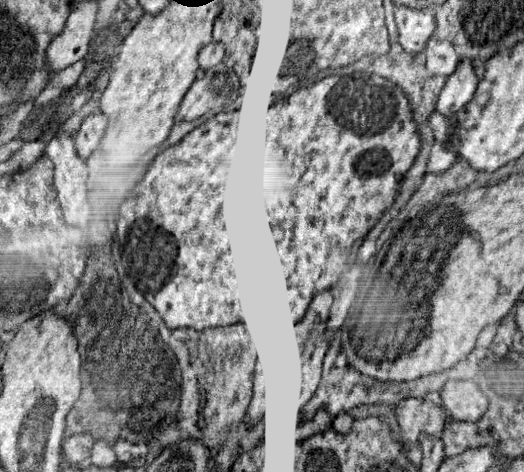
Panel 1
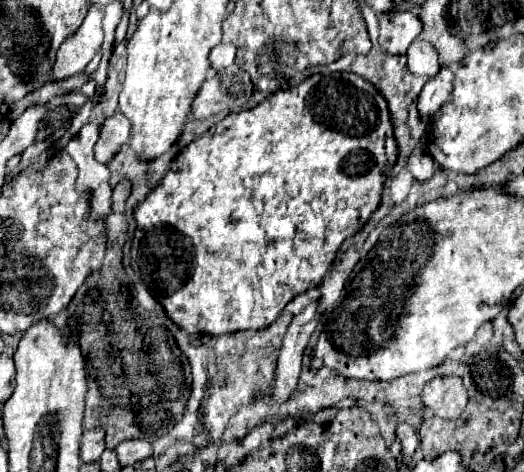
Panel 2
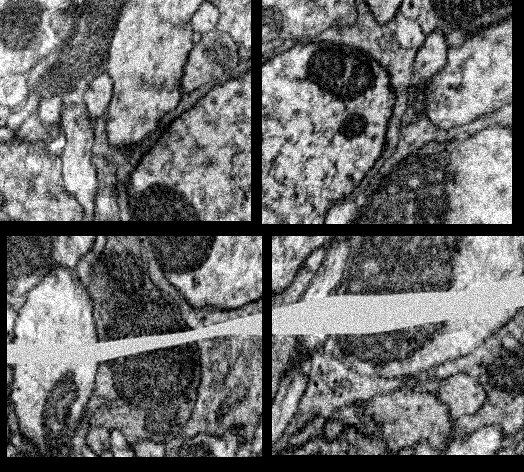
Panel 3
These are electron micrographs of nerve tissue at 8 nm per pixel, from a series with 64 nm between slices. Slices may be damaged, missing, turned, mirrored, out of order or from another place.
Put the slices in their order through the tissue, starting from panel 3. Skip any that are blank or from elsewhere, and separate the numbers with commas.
3, 1, 2

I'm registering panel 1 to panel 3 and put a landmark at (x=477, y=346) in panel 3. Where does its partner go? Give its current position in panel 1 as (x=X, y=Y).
(x=474, y=354)

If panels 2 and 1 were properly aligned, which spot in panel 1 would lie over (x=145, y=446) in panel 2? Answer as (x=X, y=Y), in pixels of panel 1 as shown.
(x=137, y=445)

